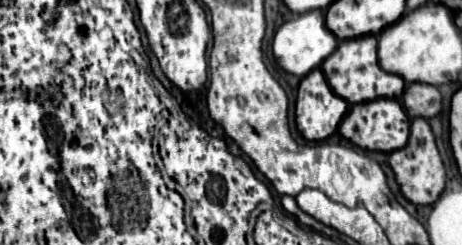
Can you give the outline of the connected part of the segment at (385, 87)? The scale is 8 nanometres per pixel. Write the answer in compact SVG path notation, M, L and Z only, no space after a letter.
M372 35L358 37L358 39L344 39L338 45L338 51L334 51L334 55L330 55L330 59L326 59L326 63L322 65L326 81L330 83L334 93L346 99L350 105L364 103L364 101L378 99L378 97L398 99L406 87L406 81L402 77L390 75L380 67L376 45L378 41Z

